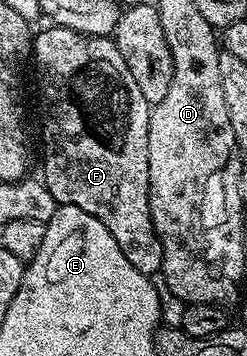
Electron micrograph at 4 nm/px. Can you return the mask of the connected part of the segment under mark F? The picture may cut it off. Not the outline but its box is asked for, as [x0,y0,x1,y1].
[31,26,162,277]

